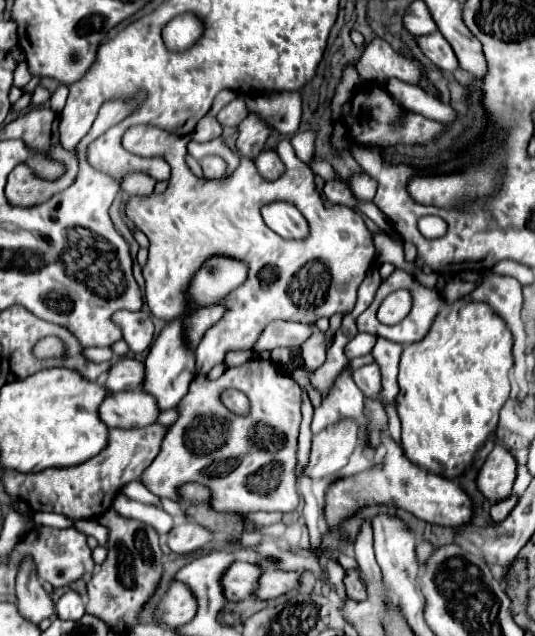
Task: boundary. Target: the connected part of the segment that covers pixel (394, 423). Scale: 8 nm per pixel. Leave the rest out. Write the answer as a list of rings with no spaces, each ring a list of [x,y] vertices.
[[[383,405],[385,407],[385,413],[387,413],[387,417],[389,417],[389,433],[391,433],[391,437],[395,439],[395,441],[399,441],[399,433],[401,433],[401,429],[399,429],[399,417],[397,417],[397,413],[393,411],[393,405]]]

